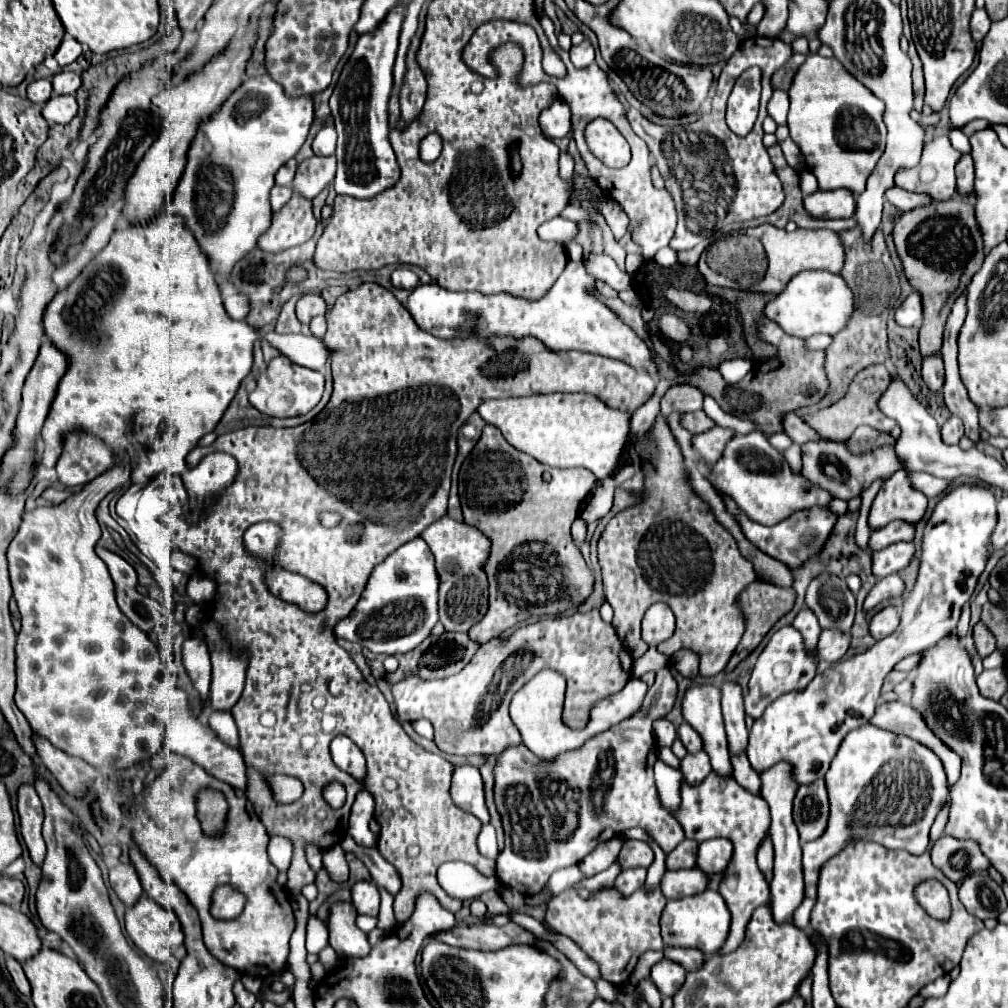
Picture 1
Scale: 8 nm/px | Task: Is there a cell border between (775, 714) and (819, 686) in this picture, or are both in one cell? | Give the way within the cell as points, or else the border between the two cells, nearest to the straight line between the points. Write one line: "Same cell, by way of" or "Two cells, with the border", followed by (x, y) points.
Same cell, by way of (786, 708)

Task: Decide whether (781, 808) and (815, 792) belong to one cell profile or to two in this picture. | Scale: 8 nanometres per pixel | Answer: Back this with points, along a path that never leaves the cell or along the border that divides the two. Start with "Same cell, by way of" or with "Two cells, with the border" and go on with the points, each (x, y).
Two cells, with the border (800, 785), (799, 789), (797, 790), (797, 793), (795, 794), (792, 817), (795, 826), (797, 827), (800, 836), (800, 843), (802, 845)

